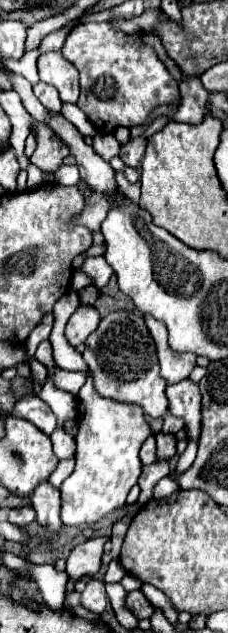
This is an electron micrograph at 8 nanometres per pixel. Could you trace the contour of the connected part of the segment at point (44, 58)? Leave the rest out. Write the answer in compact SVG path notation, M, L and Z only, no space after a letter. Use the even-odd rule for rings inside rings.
M47 51L37 61L39 77L43 83L57 87L61 101L77 103L79 97L79 73L61 51Z

